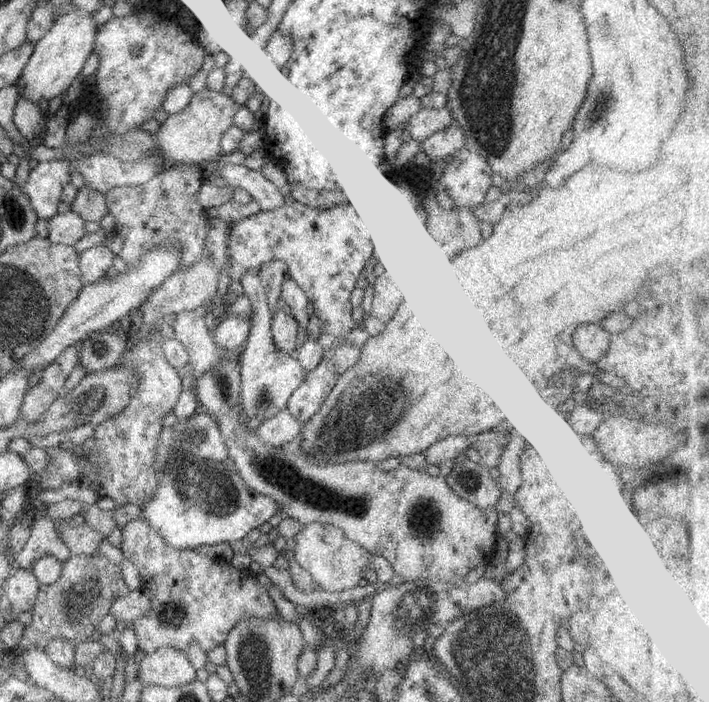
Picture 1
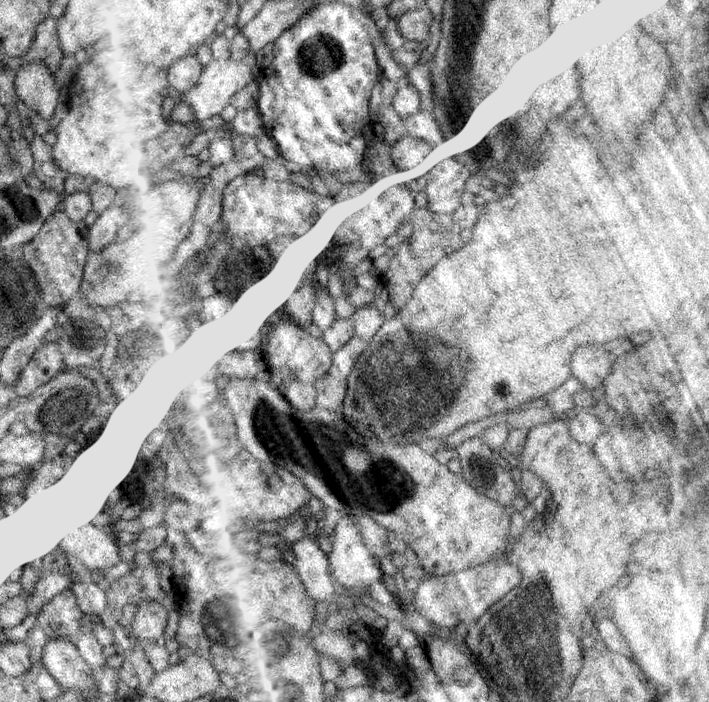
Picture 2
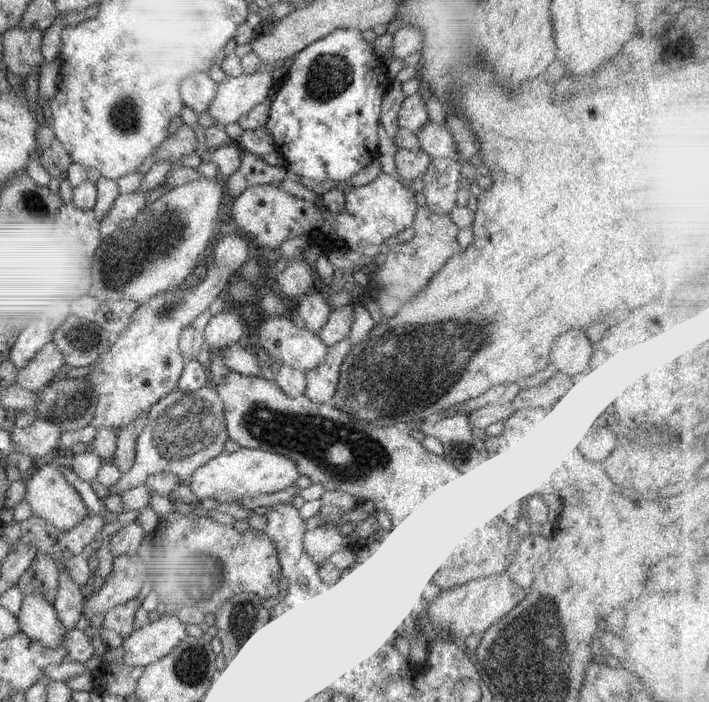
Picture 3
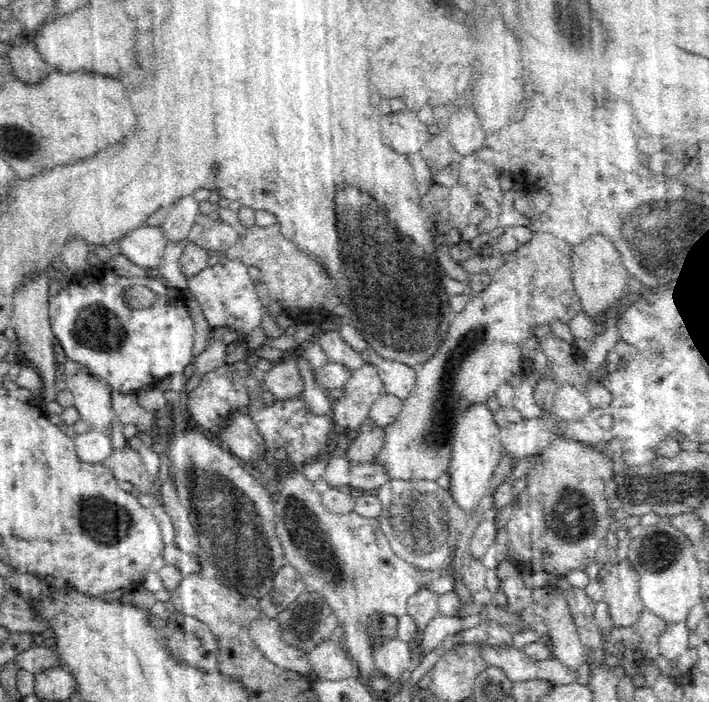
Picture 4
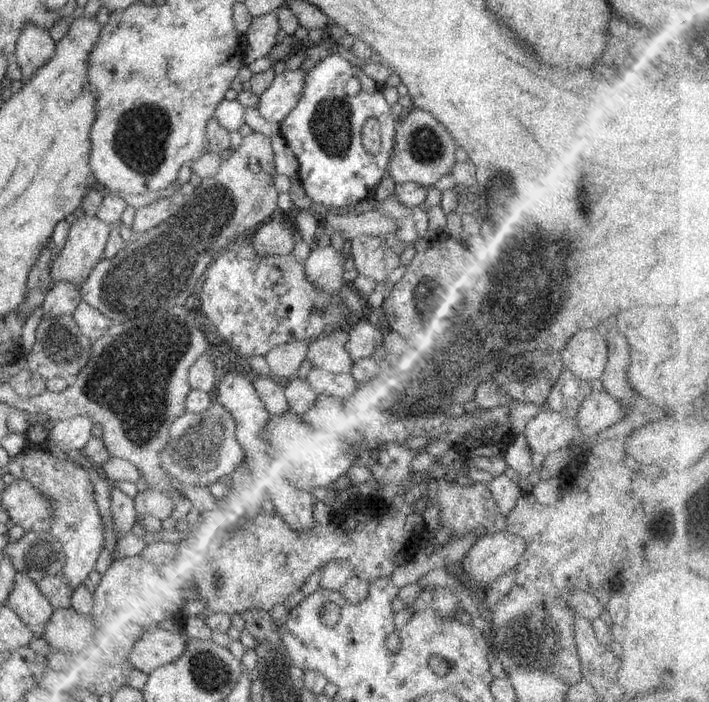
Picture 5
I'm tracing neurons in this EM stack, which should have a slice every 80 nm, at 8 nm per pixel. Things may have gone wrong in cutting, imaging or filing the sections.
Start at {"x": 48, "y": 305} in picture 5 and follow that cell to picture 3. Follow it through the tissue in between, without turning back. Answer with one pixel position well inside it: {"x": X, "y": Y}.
{"x": 39, "y": 332}

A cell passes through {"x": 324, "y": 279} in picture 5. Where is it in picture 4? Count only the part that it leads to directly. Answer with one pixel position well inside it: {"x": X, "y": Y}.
{"x": 283, "y": 378}

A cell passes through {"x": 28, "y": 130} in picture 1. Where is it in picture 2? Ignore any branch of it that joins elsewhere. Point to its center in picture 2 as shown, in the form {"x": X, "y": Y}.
{"x": 35, "y": 87}

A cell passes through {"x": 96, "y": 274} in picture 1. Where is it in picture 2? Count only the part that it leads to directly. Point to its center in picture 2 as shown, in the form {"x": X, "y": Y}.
{"x": 103, "y": 233}

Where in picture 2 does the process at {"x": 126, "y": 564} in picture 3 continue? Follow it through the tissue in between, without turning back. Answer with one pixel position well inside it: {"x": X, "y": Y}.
{"x": 151, "y": 621}

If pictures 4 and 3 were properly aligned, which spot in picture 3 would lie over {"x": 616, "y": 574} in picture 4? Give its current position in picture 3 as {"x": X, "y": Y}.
{"x": 166, "y": 630}

